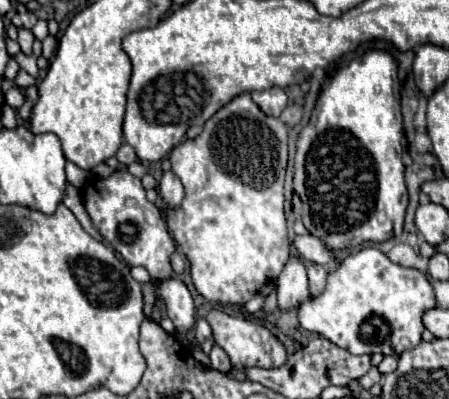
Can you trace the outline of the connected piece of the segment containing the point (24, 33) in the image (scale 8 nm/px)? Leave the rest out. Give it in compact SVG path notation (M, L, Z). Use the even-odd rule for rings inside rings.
M18 28L18 44L20 44L20 48L22 48L22 52L26 54L26 56L30 56L32 54L32 44L34 44L34 34L32 34L32 30L28 30L28 28Z

